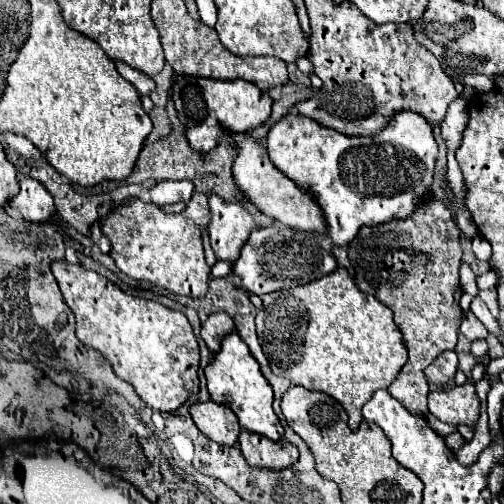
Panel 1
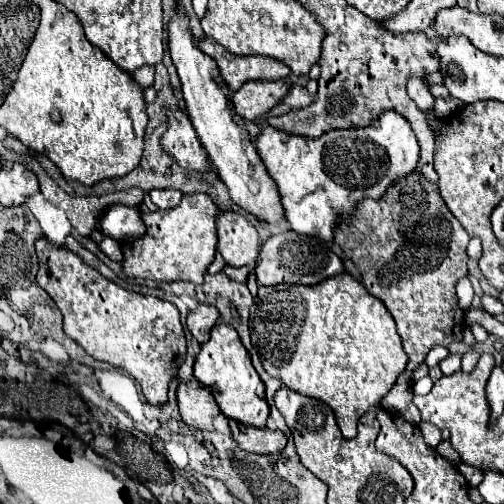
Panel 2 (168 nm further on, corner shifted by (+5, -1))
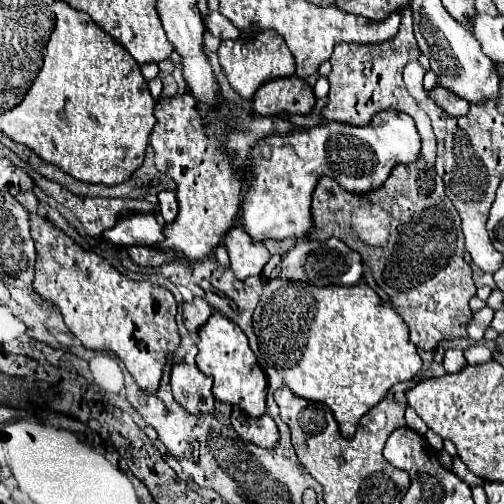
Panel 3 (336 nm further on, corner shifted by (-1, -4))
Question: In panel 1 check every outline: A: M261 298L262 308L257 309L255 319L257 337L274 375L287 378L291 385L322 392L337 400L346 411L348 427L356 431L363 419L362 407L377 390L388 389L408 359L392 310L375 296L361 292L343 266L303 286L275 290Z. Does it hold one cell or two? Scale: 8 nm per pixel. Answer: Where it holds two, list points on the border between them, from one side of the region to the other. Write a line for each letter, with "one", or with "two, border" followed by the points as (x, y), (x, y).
A: one

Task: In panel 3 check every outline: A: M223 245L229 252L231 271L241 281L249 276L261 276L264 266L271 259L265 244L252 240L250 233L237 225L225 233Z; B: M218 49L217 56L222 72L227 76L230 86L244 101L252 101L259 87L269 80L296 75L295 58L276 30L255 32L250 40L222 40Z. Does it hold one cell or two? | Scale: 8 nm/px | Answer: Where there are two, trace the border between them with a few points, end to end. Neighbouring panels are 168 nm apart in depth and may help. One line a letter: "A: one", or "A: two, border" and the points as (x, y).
A: one
B: one

